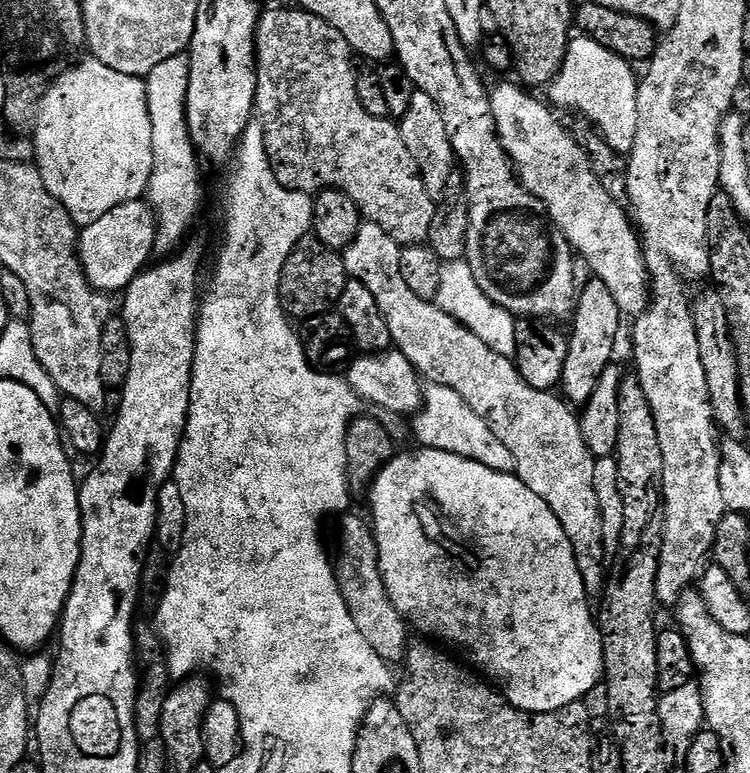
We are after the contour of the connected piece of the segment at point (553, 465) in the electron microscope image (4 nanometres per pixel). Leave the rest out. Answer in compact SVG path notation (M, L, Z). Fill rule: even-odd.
M364 222L361 223L354 242L344 249L342 255L349 277L362 282L362 286L368 287L370 294L374 294L378 310L382 310L382 318L386 318L386 326L390 326L393 345L415 366L417 373L425 381L459 394L466 406L470 406L470 410L474 410L474 414L478 414L488 423L490 430L494 430L498 442L502 442L502 446L506 446L506 450L514 454L515 475L519 476L523 484L530 486L530 490L534 490L534 494L538 494L538 498L542 498L542 502L546 502L546 506L554 510L558 522L562 522L562 530L566 530L566 538L570 538L570 546L578 562L578 574L582 574L582 582L589 597L603 597L606 587L606 549L602 538L598 496L594 494L594 466L597 457L592 455L582 438L580 416L572 413L575 411L555 391L534 390L534 386L521 378L515 363L509 357L490 350L486 342L482 342L465 324L458 323L453 316L443 312L439 304L418 298L418 294L411 292L410 286L406 286L402 279L400 250L401 245L390 238L390 234L382 230L382 226Z

